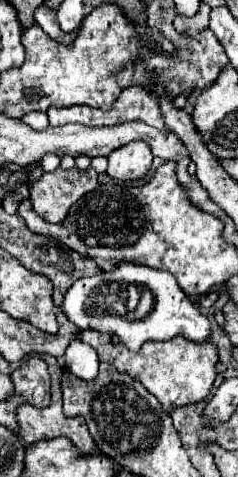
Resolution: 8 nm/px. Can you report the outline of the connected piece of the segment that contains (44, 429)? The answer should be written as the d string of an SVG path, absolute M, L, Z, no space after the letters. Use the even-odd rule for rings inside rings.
M44 355L44 361L48 363L48 369L50 369L50 375L52 375L52 403L50 407L46 409L36 409L32 405L22 405L18 407L16 411L16 421L18 421L18 427L20 427L20 437L26 441L26 447L38 443L38 441L46 441L50 437L68 437L74 441L74 445L78 447L78 451L82 453L96 453L98 447L84 423L82 417L66 417L62 413L62 375L64 375L64 369L58 365L56 357L52 355Z

